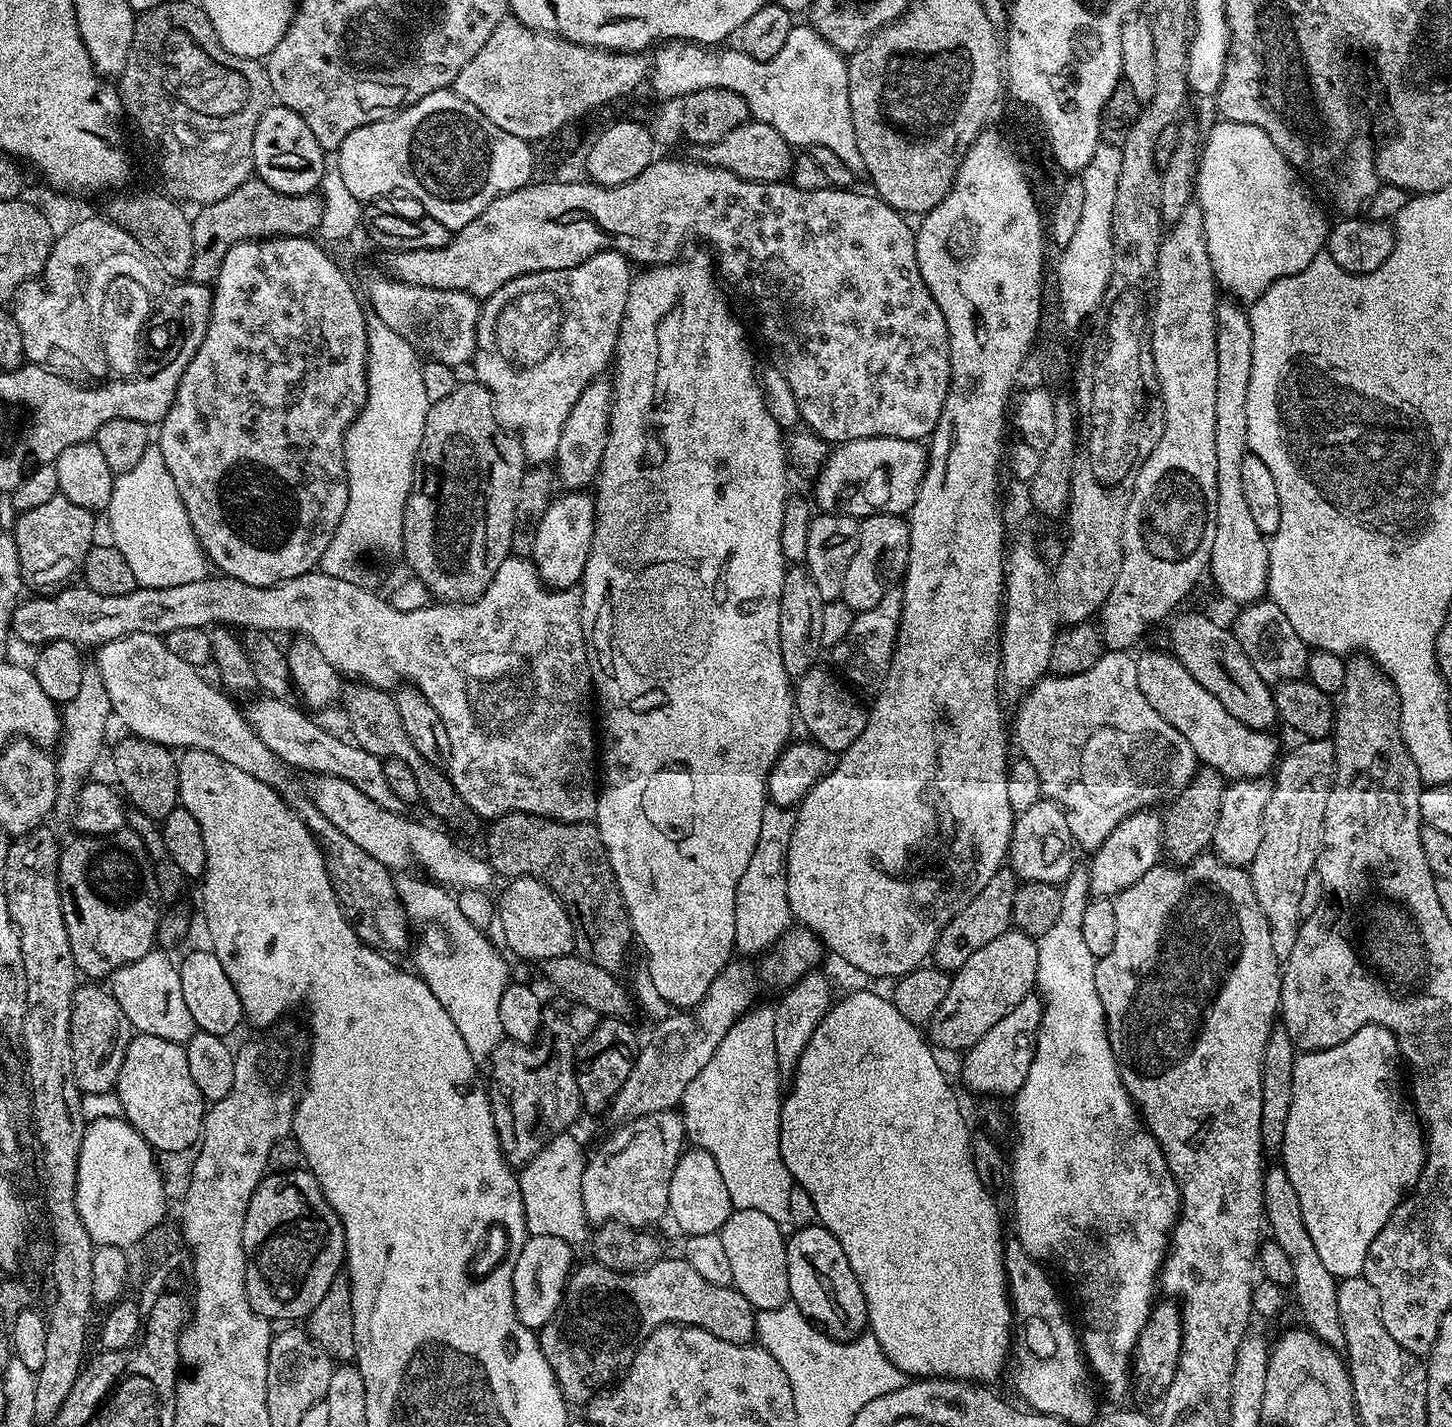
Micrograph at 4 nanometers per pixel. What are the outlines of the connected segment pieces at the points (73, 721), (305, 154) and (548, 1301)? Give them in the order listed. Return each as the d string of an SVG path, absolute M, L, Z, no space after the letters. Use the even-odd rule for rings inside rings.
M85 663L82 670L82 682L78 686L78 694L70 698L68 704L62 708L62 731L58 737L58 749L60 753L55 753L56 762L56 807L54 809L55 819L71 821L72 814L76 810L76 799L82 790L82 786L89 779L92 767L96 764L96 759L100 756L100 751L104 748L104 731L108 728L108 719L113 719L114 713L110 706L110 694L106 694L106 685L102 682L102 674L97 670L95 663Z
M270 106L260 116L258 130L254 130L254 158L252 167L255 175L266 186L287 196L313 194L324 180L325 148L310 131L310 126L294 114L294 110L283 106Z
M531 1235L524 1243L521 1254L513 1259L510 1279L514 1286L515 1310L522 1323L533 1330L544 1327L560 1308L574 1261L574 1248L562 1238Z

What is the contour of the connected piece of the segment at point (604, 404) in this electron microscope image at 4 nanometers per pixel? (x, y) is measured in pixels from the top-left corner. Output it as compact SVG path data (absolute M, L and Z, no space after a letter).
M608 378L591 380L582 390L582 398L574 402L566 426L562 426L562 438L558 438L558 450L554 461L554 472L568 490L580 490L591 485L600 474L600 463L608 441L608 423L612 413L612 385Z

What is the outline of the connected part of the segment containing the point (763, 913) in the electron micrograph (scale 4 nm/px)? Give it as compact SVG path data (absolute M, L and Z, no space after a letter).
M765 807L762 814L762 827L758 833L758 846L754 846L754 854L750 854L750 866L746 866L746 874L736 887L736 946L735 951L744 956L752 956L755 952L767 953L776 941L793 927L794 917L790 910L790 902L786 894L788 885L788 851L790 850L790 834L794 834L795 811L791 807Z

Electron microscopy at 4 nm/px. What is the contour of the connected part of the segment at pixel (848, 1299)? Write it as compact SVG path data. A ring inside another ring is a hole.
M817 1222L796 1228L786 1241L791 1303L798 1305L804 1316L834 1340L855 1340L857 1336L865 1335L868 1328L866 1298L862 1286L858 1286L858 1278L854 1278L854 1270L850 1270L850 1262L846 1262L838 1238Z

